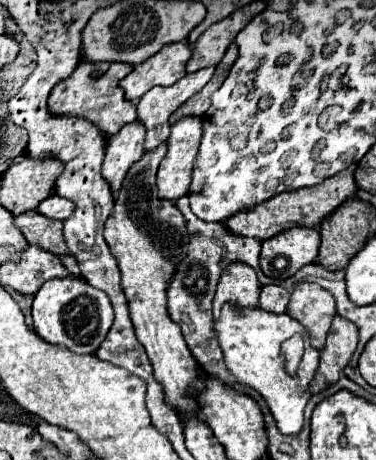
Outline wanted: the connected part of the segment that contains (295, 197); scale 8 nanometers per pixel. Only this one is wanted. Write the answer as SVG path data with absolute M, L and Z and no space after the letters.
M356 165L346 167L344 171L336 173L334 177L326 179L324 183L316 187L306 187L306 189L296 189L296 191L286 191L274 195L270 201L264 201L262 205L254 205L254 209L246 209L242 213L236 213L230 217L230 221L224 221L224 227L232 231L234 235L242 237L254 237L254 239L270 239L278 235L280 231L286 231L290 227L318 227L318 221L322 221L330 211L334 211L340 203L356 195L356 183L354 183L354 169Z

